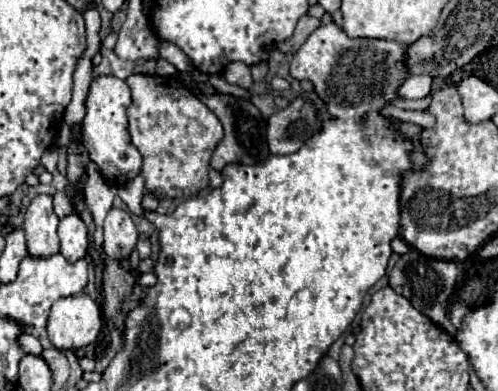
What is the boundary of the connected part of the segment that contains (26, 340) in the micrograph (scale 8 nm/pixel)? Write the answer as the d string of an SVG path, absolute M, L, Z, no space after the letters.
M21 334L19 342L21 342L21 346L23 346L23 350L25 350L27 354L35 354L35 356L39 356L39 354L43 352L43 348L41 348L41 342L39 342L35 336Z

